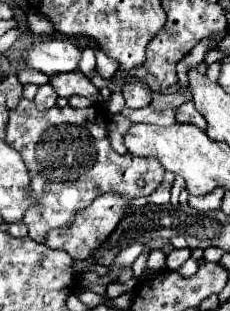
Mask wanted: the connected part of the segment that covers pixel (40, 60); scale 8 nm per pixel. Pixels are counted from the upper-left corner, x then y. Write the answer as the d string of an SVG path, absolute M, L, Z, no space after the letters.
M48 41L42 45L32 45L24 51L24 59L32 69L46 75L72 73L78 71L82 49L70 41Z

